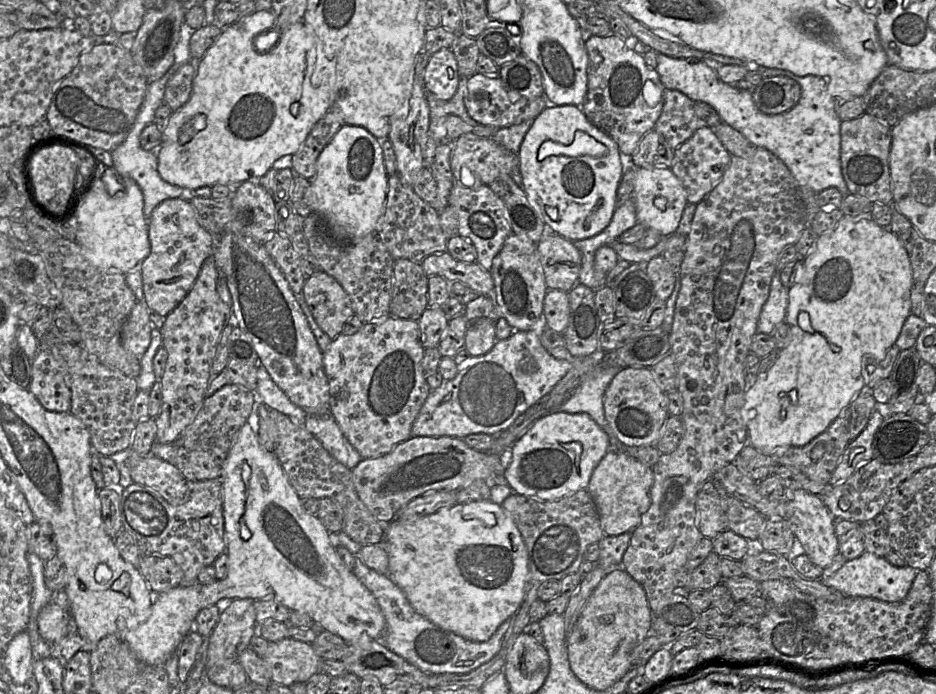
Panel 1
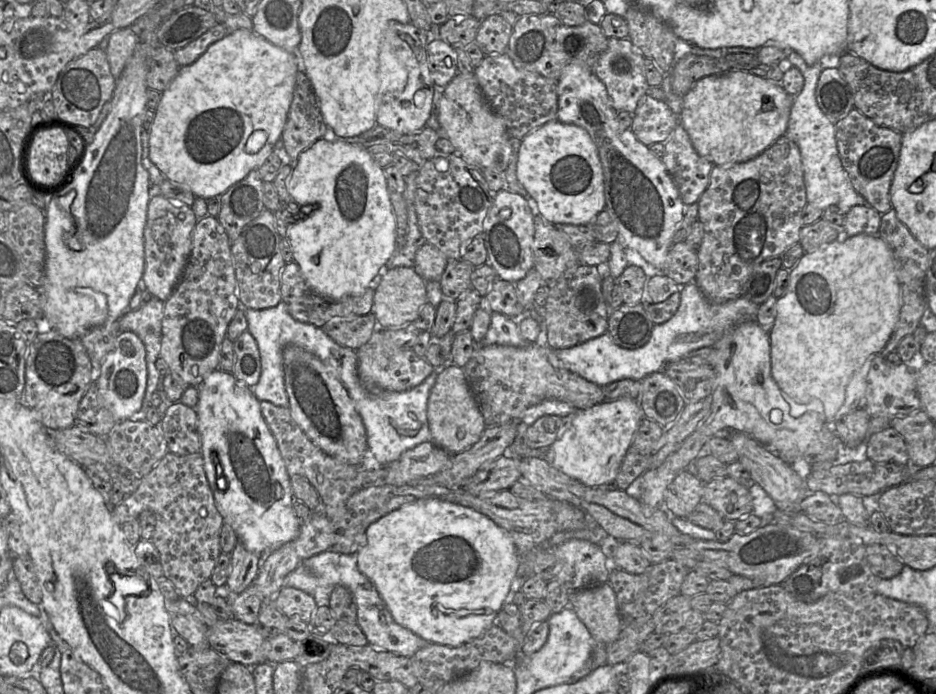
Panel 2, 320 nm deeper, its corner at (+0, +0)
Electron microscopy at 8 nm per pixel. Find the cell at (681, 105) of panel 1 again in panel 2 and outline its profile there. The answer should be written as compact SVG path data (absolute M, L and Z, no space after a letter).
M645 94L633 113L630 129L640 142L650 146L665 143L678 124L678 116L664 101Z

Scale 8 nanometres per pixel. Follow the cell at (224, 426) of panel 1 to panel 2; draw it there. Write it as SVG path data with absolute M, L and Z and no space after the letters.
M172 403L160 421L168 450L179 456L201 453L201 437L195 408Z

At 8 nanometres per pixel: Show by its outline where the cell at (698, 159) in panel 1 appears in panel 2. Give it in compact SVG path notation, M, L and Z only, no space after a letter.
M680 124L665 142L661 160L674 181L683 203L686 206L697 203L708 187L714 165L696 152L687 132Z

